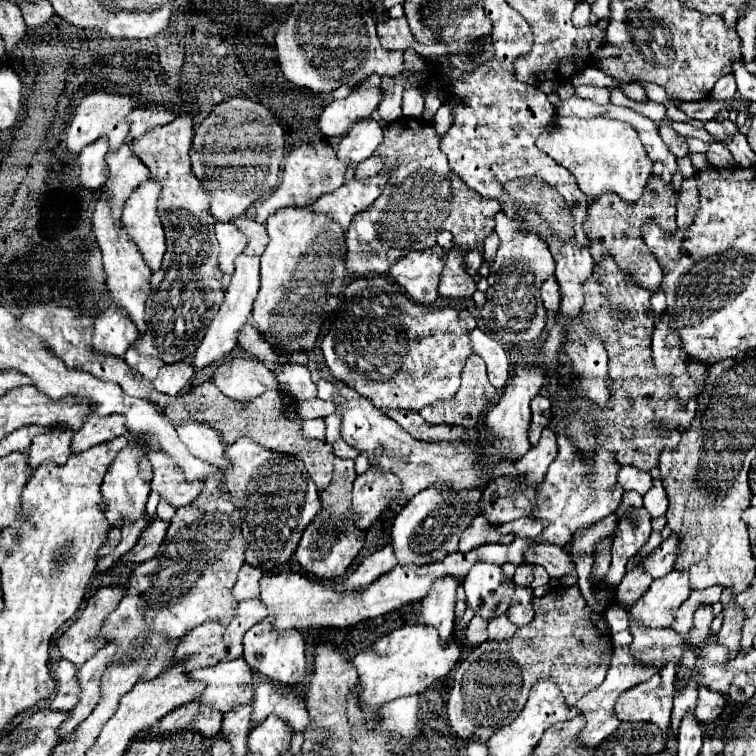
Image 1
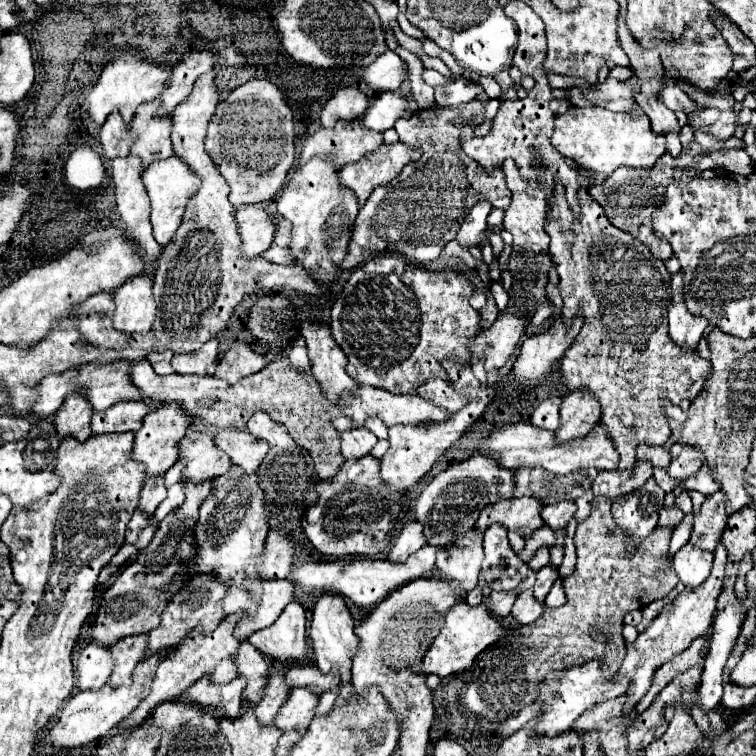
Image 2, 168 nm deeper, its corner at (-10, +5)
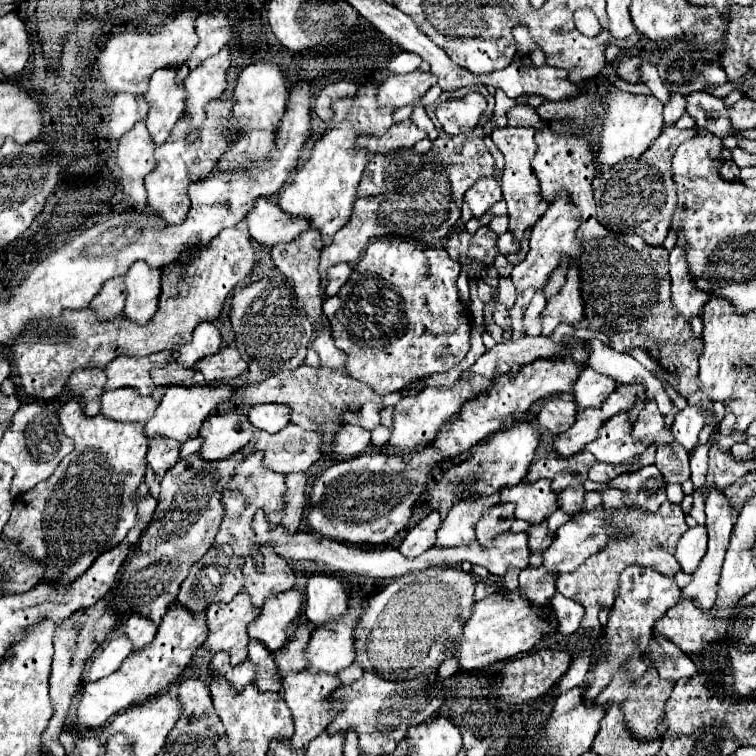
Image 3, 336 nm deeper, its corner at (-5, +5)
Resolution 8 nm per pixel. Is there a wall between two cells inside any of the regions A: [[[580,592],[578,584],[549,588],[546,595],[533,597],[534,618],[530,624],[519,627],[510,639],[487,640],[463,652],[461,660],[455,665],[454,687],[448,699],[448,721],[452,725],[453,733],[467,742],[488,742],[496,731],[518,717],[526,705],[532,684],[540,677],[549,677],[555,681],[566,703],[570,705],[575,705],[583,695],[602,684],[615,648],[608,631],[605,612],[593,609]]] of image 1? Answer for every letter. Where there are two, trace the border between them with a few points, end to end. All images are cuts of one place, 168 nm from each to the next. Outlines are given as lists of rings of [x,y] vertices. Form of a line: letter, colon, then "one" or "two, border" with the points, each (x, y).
A: one

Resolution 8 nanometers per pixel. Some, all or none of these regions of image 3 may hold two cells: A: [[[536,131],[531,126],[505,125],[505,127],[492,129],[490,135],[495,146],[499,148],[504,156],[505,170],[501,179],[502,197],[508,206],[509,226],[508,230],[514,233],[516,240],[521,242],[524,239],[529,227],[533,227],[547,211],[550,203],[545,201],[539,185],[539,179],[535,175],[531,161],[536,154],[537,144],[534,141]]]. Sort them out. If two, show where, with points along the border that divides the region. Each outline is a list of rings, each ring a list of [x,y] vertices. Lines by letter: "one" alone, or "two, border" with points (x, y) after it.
A: one

